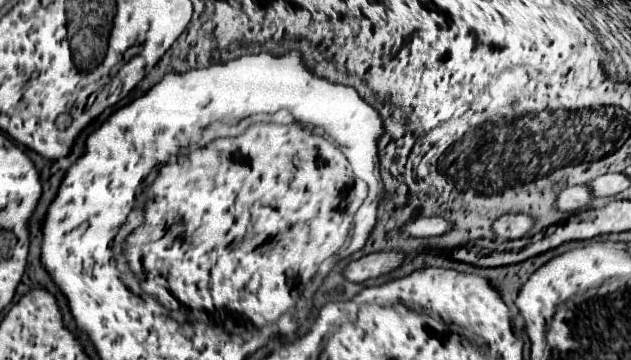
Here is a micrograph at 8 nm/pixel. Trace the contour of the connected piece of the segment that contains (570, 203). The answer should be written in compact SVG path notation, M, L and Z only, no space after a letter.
M577 185L577 187L567 187L559 193L557 197L557 209L563 213L571 213L571 211L579 211L585 209L585 205L591 201L593 197L589 197L587 185Z

